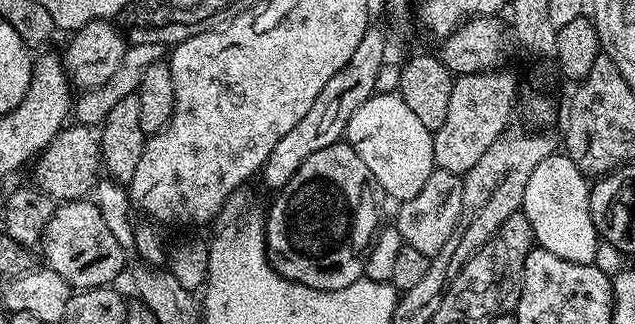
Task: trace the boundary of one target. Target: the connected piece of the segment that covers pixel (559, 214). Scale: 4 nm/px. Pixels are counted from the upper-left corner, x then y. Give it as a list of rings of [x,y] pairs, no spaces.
[[[556,154],[539,163],[529,182],[525,182],[521,209],[529,218],[529,226],[533,226],[536,245],[549,250],[549,254],[557,254],[557,258],[565,258],[565,262],[594,264],[601,241],[589,214],[590,193],[588,177],[566,154]]]

